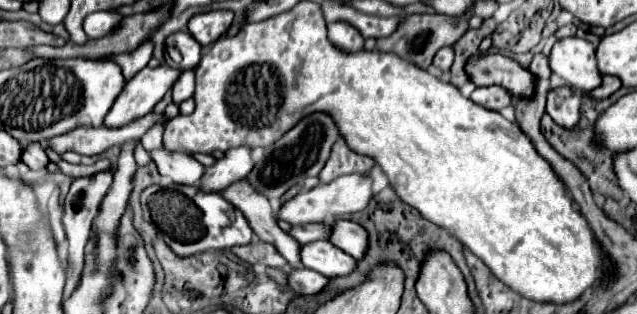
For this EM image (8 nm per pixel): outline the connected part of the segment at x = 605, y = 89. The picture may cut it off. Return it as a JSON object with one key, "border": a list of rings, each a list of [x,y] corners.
{"border":[[[603,76],[603,84],[599,88],[595,88],[595,92],[591,92],[591,96],[597,98],[597,100],[601,100],[601,98],[611,96],[619,88],[621,88],[621,82],[615,76]]]}

